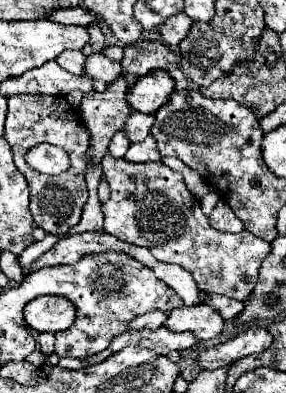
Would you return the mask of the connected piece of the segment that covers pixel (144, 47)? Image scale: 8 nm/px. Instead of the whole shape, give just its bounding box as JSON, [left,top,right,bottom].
[119,41,187,89]

